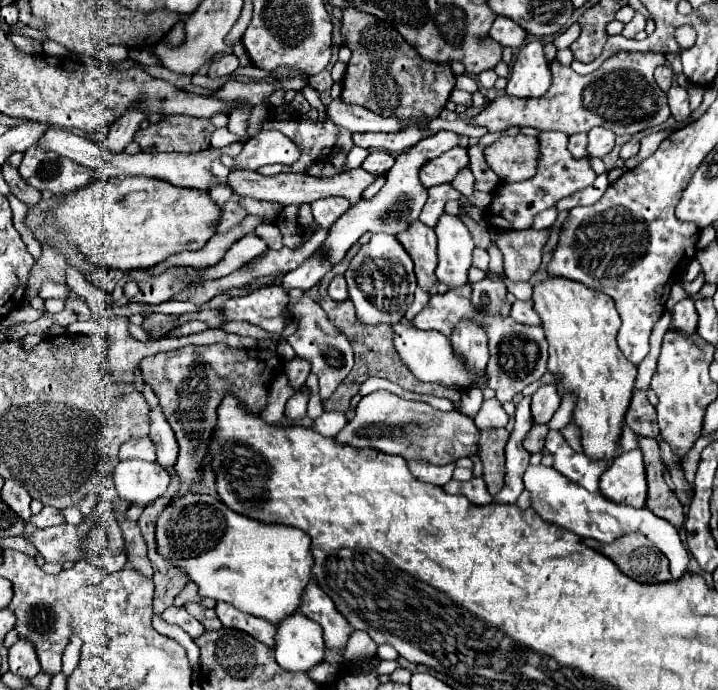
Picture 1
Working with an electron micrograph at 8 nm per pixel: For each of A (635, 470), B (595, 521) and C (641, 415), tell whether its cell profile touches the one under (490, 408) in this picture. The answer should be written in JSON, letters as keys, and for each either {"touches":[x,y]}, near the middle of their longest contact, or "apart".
{"A":"apart","B":"apart","C":"apart"}

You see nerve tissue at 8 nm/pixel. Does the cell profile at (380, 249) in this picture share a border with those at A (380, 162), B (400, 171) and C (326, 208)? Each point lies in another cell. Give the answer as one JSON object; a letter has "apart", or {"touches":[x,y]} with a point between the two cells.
{"A":"apart","B":{"touches":[384,232]},"C":"apart"}

